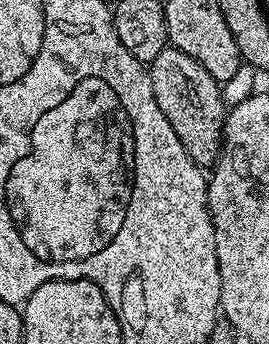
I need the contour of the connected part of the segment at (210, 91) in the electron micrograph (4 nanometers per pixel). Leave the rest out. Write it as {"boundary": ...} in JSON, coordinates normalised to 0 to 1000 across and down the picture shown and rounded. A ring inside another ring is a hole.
{"boundary":[[[639,137],[591,148],[591,160],[576,160],[576,172],[550,180],[546,198],[576,299],[591,299],[591,323],[621,334],[621,358],[651,369],[651,392],[665,392],[665,416],[680,416],[695,451],[729,480],[788,485],[822,445],[822,392],[836,384],[844,337],[825,250],[796,224],[770,218],[770,206],[755,206],[755,195],[725,172],[710,172],[710,160]]]}

